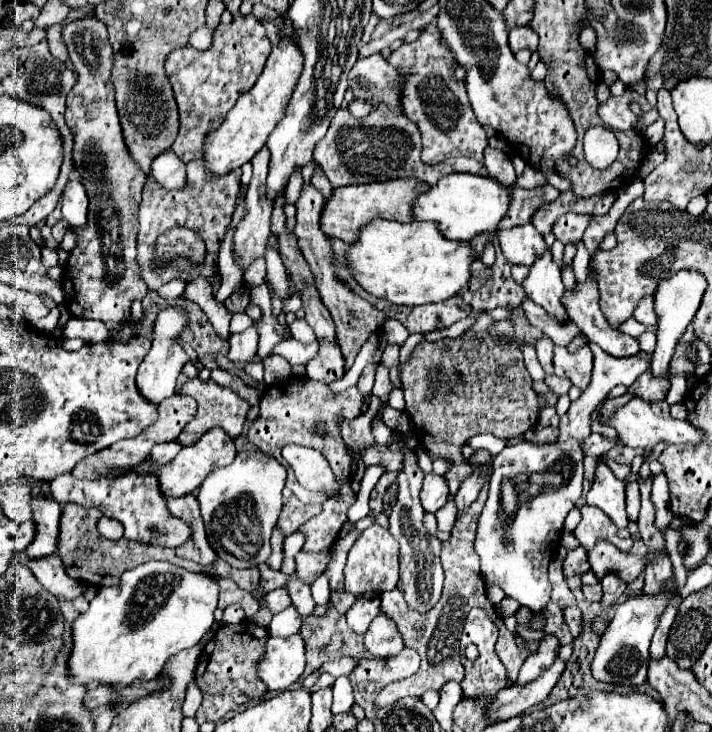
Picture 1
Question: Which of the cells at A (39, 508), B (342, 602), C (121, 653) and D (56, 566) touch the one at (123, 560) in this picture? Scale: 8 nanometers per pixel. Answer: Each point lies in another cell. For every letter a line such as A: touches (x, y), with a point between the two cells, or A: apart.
A: touches (58, 529)
B: apart
C: touches (158, 559)
D: touches (69, 574)

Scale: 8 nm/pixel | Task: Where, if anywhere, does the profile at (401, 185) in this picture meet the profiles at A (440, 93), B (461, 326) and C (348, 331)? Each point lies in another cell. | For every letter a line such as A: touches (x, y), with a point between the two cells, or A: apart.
A: apart
B: apart
C: touches (320, 221)

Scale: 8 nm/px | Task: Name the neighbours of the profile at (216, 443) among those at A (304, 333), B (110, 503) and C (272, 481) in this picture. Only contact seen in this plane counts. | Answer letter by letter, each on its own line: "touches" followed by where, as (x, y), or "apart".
A: apart
B: touches (160, 489)
C: touches (216, 468)

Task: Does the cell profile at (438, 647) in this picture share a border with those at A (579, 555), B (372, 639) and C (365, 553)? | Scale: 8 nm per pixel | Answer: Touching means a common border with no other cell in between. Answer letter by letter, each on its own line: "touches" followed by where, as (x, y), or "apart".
A: apart
B: touches (396, 625)
C: touches (387, 590)

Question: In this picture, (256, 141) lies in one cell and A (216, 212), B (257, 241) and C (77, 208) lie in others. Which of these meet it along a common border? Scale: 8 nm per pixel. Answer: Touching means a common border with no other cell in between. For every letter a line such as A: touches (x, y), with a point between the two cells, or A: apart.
A: touches (214, 173)
B: touches (257, 152)
C: apart

